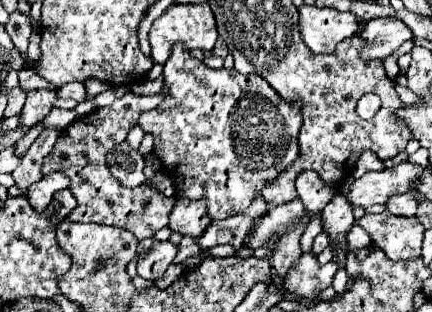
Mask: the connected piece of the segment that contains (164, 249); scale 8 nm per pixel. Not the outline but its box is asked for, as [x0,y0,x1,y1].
[136,241,178,281]

